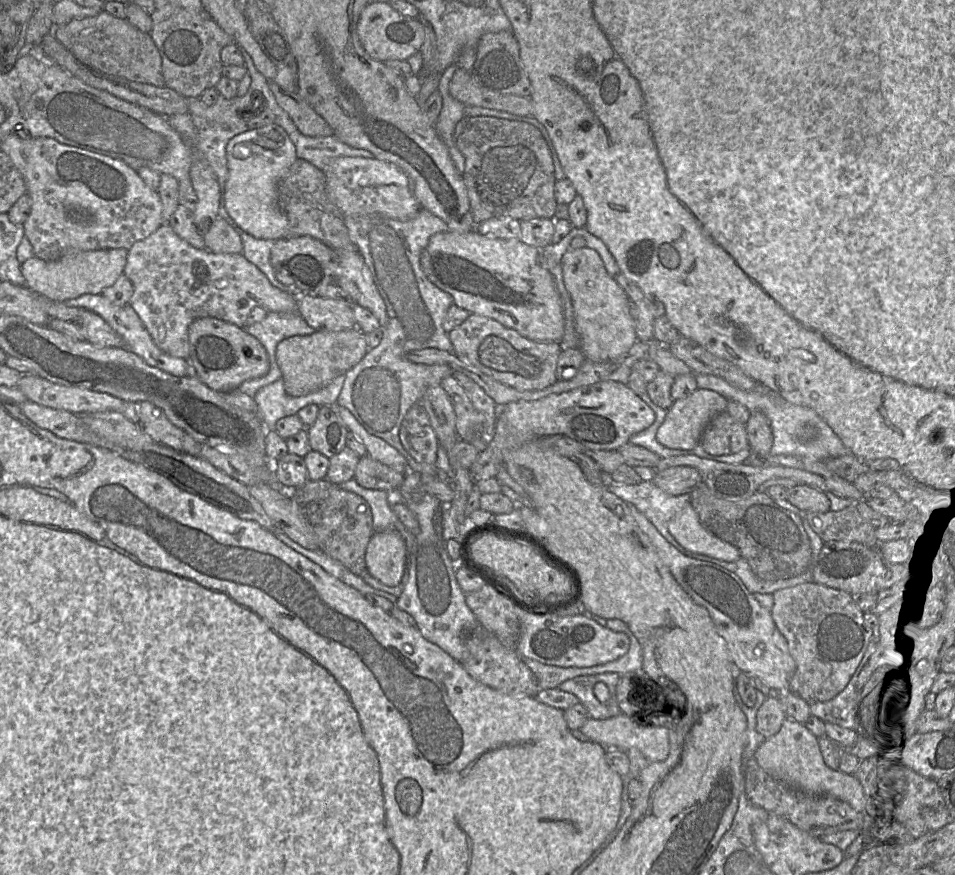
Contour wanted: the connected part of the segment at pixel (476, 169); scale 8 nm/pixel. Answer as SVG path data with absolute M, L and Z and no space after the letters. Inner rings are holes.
M465 117L455 127L454 141L465 159L462 176L475 225L494 217L511 217L518 221L553 219L558 204L554 195L555 169L551 152L537 128L528 123L494 117Z

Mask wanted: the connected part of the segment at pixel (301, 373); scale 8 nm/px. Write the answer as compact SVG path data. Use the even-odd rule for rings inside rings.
M358 328L343 331L315 331L310 335L298 335L283 339L276 348L276 362L281 370L281 380L290 396L303 396L316 391L339 375L345 374L368 352L366 335Z

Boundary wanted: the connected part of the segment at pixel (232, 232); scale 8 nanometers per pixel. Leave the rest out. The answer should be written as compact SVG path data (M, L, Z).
M218 217L204 235L206 249L216 254L241 254L243 243L237 231Z

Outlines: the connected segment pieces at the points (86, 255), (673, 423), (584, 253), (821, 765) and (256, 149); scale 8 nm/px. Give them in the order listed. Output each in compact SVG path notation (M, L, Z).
M122 248L71 252L54 261L36 256L21 264L26 287L40 297L65 302L85 294L101 294L123 274L128 250Z
M697 388L688 397L673 402L656 432L657 441L671 449L693 449L700 443L702 434L711 420L721 412L727 411L727 403L728 400L717 392Z
M588 247L568 249L562 258L565 287L570 295L579 348L585 359L603 362L627 353L638 341L630 300L611 276L596 250Z
M786 718L779 731L759 745L753 758L768 775L791 788L807 794L836 797L849 803L856 811L868 809L859 780L853 774L829 768L821 755L818 738L794 719Z
M270 124L241 133L228 142L226 156L225 208L229 216L254 238L287 238L288 220L279 205L278 185L298 158L286 131L277 124Z

